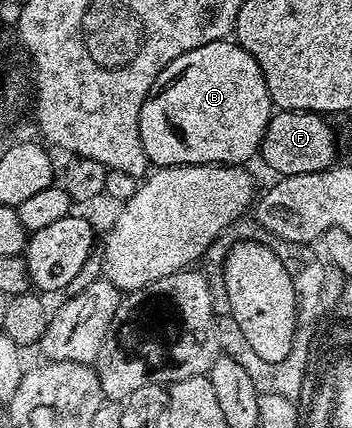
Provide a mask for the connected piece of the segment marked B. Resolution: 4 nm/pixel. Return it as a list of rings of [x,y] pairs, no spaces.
[[[230,38],[218,39],[209,45],[201,45],[197,49],[189,49],[181,57],[174,59],[153,81],[151,91],[147,95],[145,105],[141,105],[141,117],[139,118],[139,132],[141,133],[141,145],[147,154],[148,164],[156,168],[161,167],[197,167],[200,165],[243,165],[247,159],[257,155],[263,142],[263,134],[269,125],[273,114],[273,104],[269,97],[269,89],[265,85],[263,70],[257,65],[257,61],[238,42]]]

